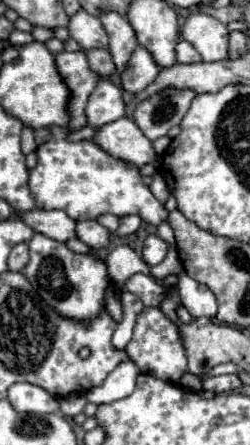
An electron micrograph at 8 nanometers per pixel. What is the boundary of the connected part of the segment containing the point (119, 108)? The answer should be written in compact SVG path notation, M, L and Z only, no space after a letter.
M103 79L95 91L89 95L87 103L87 123L91 127L103 127L119 117L123 117L127 111L123 101L123 89L113 85L109 79Z

